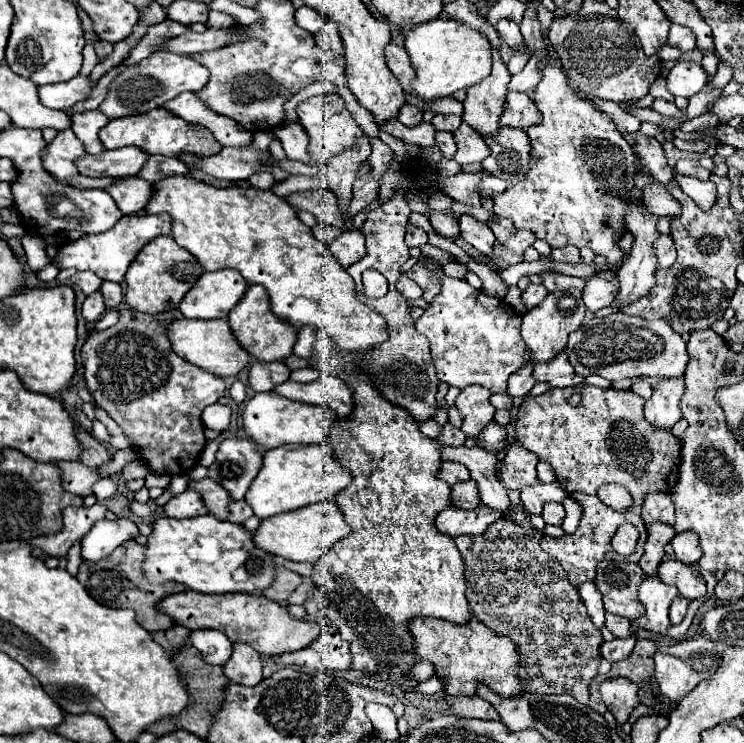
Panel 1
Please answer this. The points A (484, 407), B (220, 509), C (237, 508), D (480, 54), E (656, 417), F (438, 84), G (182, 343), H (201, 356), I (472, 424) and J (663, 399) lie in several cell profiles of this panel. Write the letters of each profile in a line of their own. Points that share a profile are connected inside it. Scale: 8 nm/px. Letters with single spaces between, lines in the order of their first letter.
A I
B
C
D F
E J
G H

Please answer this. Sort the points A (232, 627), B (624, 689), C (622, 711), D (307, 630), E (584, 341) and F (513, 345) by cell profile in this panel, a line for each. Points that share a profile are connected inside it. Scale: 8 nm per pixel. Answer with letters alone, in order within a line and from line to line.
A D
B C
E
F

